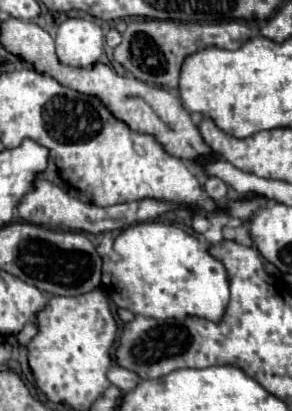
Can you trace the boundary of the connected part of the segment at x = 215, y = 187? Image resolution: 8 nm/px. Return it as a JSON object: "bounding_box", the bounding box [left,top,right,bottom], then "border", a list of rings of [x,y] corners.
{"bounding_box":[204,176,228,200],"border":[[[210,176],[208,180],[206,180],[206,184],[204,184],[204,190],[206,190],[206,194],[212,198],[212,200],[222,200],[224,196],[226,196],[226,192],[228,192],[228,186],[226,186],[226,182],[224,180],[220,180],[220,178],[216,178],[216,176]]]}

